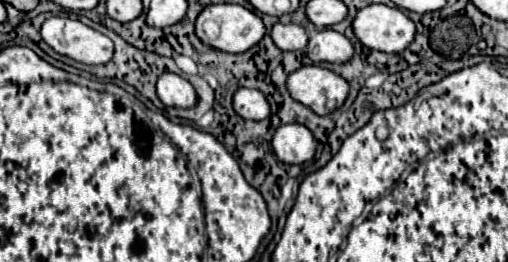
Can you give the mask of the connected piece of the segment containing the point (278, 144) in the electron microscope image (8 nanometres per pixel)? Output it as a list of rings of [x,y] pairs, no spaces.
[[[283,124],[275,130],[271,146],[277,158],[285,164],[303,164],[313,158],[317,140],[311,136],[311,130],[303,124]]]

